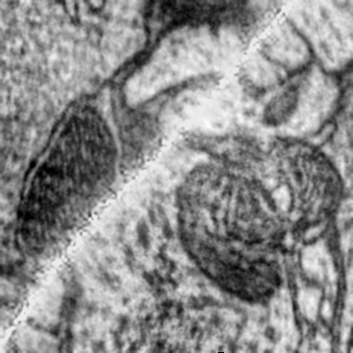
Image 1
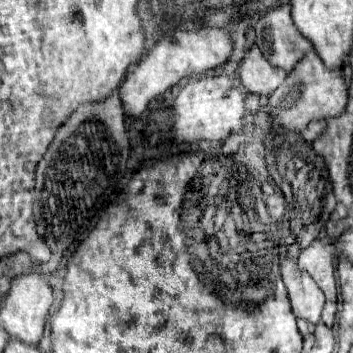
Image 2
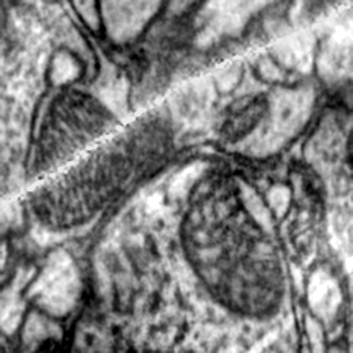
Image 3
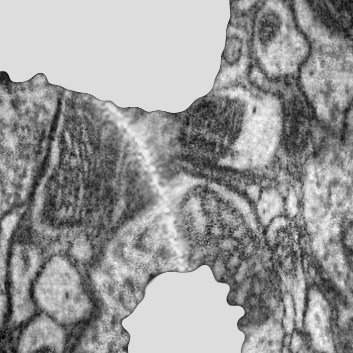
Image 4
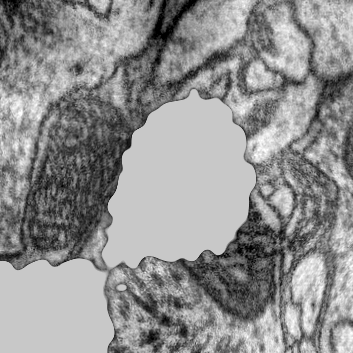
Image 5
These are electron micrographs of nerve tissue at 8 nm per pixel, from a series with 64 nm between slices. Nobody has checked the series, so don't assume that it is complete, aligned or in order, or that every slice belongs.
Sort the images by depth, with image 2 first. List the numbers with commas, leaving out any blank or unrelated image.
2, 1, 5, 3, 4

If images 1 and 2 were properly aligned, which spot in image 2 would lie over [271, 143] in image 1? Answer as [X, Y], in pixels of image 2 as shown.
[265, 147]

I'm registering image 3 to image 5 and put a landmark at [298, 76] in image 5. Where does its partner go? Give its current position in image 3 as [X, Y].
[306, 70]

